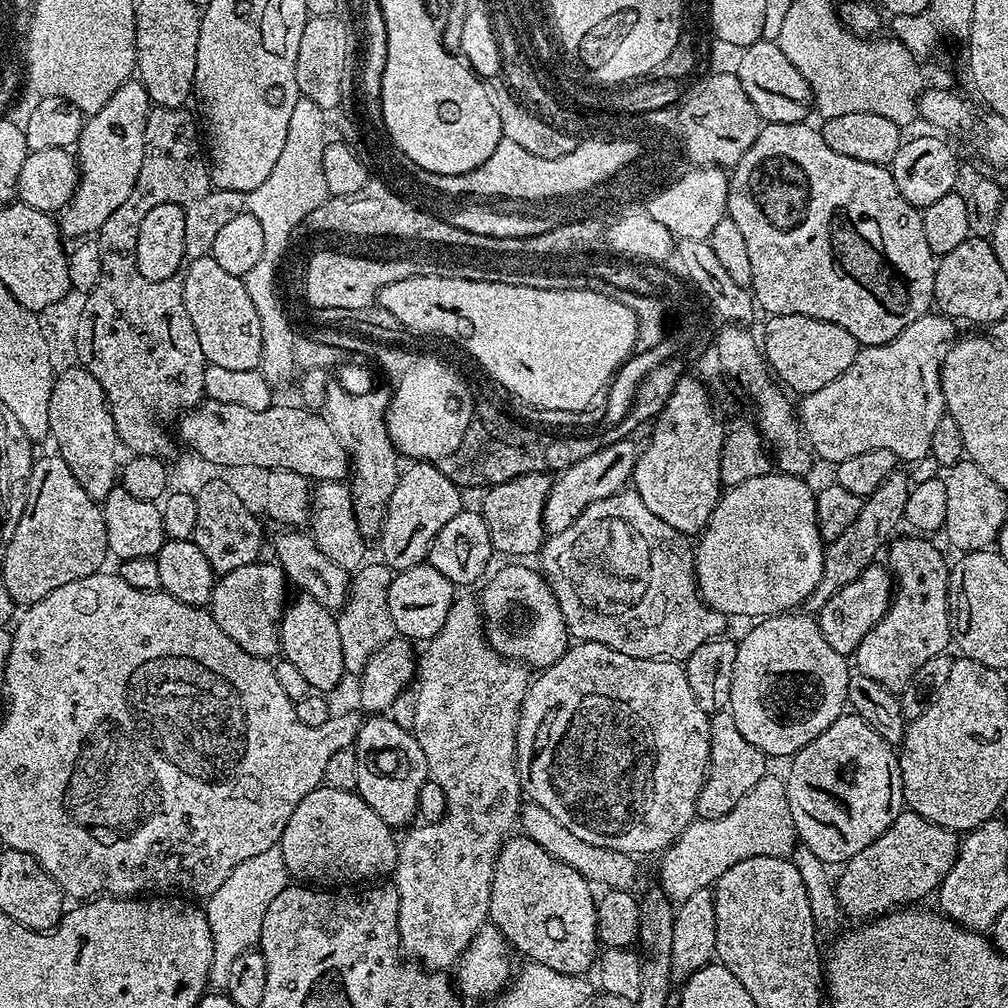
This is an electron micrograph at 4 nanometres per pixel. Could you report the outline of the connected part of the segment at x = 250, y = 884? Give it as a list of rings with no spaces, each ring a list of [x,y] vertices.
[[[275,847],[266,850],[262,854],[254,854],[254,858],[246,858],[246,862],[239,864],[230,874],[230,878],[226,878],[226,882],[222,882],[222,886],[218,886],[216,893],[207,897],[206,911],[213,938],[213,958],[210,975],[213,985],[227,985],[230,966],[233,964],[234,958],[238,958],[242,953],[255,949],[259,945],[262,918],[266,918],[266,910],[270,910],[270,902],[274,902],[274,898],[278,898],[278,894],[282,894],[282,890],[288,887],[289,883],[288,867],[282,858],[279,847]]]

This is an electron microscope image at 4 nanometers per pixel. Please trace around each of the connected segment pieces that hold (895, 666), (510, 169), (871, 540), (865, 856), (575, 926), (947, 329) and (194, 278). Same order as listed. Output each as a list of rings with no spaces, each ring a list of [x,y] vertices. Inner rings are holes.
[[[920,534],[907,535],[897,535],[886,548],[891,575],[898,581],[894,588],[892,605],[888,607],[888,612],[878,622],[878,626],[874,626],[874,630],[870,630],[866,638],[862,638],[854,653],[854,664],[856,660],[860,667],[857,668],[859,675],[874,678],[874,682],[882,682],[882,686],[893,690],[901,690],[908,683],[911,685],[918,666],[922,666],[922,662],[926,662],[934,654],[945,651],[952,640],[952,619],[948,616],[949,561],[944,561],[943,554],[928,541],[931,539]]]
[[[498,142],[494,146],[494,154],[482,162],[483,168],[488,168],[488,184],[480,188],[476,184],[476,176],[480,172],[476,169],[463,172],[457,176],[447,177],[443,181],[445,197],[470,198],[474,192],[504,192],[504,196],[573,196],[579,188],[587,187],[595,180],[608,176],[613,169],[619,168],[625,160],[633,156],[636,147],[625,142],[612,142],[610,144],[587,144],[580,148],[579,152],[572,153],[572,156],[564,157],[562,160],[547,161],[537,160],[536,157],[525,155],[516,144],[504,144]],[[520,156],[520,160],[516,160]],[[516,164],[520,164],[520,172],[516,172]]]
[[[897,470],[888,475],[886,482],[882,482],[882,486],[878,486],[878,490],[874,490],[874,494],[863,497],[864,505],[858,518],[854,522],[850,522],[850,526],[846,526],[846,530],[842,530],[842,534],[837,540],[827,541],[824,549],[822,578],[806,601],[809,613],[819,613],[820,608],[826,606],[826,602],[830,602],[834,593],[842,590],[842,586],[854,582],[854,578],[858,578],[858,574],[862,574],[862,570],[869,568],[879,557],[876,556],[879,552],[881,555],[882,549],[889,543],[893,533],[897,531],[895,528],[901,527],[909,491],[910,479],[908,480],[908,476],[903,470]]]
[[[905,810],[890,822],[890,826],[866,850],[858,850],[854,858],[839,869],[840,877],[835,877],[837,902],[840,911],[852,922],[867,922],[875,917],[883,916],[893,910],[899,910],[905,906],[915,905],[923,896],[928,896],[937,891],[940,883],[946,878],[950,866],[954,866],[956,855],[960,850],[961,837],[949,828],[938,826],[926,818],[922,818],[917,812]]]
[[[509,835],[496,855],[490,886],[488,919],[533,964],[579,976],[598,956],[596,901],[593,885],[570,866],[554,858],[529,836]]]
[[[929,314],[918,318],[918,322],[910,322],[898,338],[888,344],[870,344],[861,347],[854,358],[850,370],[846,374],[838,374],[834,382],[822,386],[822,390],[814,390],[799,401],[798,415],[806,443],[817,457],[829,460],[832,466],[841,464],[846,458],[854,458],[854,454],[866,454],[866,450],[882,450],[888,448],[897,458],[904,460],[928,460],[934,430],[938,427],[938,418],[946,414],[942,382],[940,381],[940,365],[943,361],[946,346],[957,339],[957,325],[943,314]]]
[[[211,254],[195,260],[186,270],[184,283],[186,314],[198,330],[198,343],[208,364],[223,366],[225,370],[257,370],[264,359],[264,327],[258,310],[248,293],[248,285],[241,277],[226,274]]]

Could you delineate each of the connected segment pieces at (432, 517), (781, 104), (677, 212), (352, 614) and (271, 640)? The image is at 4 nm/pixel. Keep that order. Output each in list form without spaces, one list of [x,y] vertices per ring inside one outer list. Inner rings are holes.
[[[409,463],[401,471],[400,481],[394,486],[380,534],[412,534],[418,528],[428,528],[432,533],[434,530],[442,530],[450,518],[462,511],[460,495],[462,492],[457,481],[442,474],[441,470],[429,464]]]
[[[758,40],[745,47],[739,54],[740,61],[734,65],[738,82],[742,82],[742,90],[746,90],[750,102],[754,102],[754,110],[758,110],[761,121],[768,124],[803,124],[809,119],[808,111],[813,111],[812,91],[802,74],[798,74],[798,66],[782,54],[777,41]]]
[[[696,166],[691,171],[677,175],[669,188],[661,187],[654,202],[647,206],[650,218],[662,222],[676,238],[698,238],[707,240],[714,226],[726,215],[728,210],[728,182],[730,176],[725,169],[715,166]]]
[[[370,562],[358,568],[351,577],[347,602],[336,616],[339,637],[342,639],[344,668],[347,673],[358,674],[377,650],[386,642],[395,639],[396,631],[388,602],[393,575],[388,565]]]
[[[257,562],[250,566],[238,566],[238,570],[225,572],[212,587],[210,611],[218,626],[246,654],[272,658],[280,652],[280,620],[284,616],[284,584],[286,573],[275,562]]]

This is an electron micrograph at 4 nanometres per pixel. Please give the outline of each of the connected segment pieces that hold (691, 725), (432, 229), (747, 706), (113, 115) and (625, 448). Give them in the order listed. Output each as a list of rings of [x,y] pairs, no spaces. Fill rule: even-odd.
[[[581,640],[573,643],[558,662],[543,669],[537,676],[540,677],[537,680],[535,677],[528,685],[528,692],[520,704],[520,717],[516,723],[516,772],[520,776],[523,795],[531,803],[550,810],[550,814],[554,814],[554,818],[558,818],[558,822],[562,822],[562,826],[570,830],[570,834],[594,846],[639,857],[638,855],[644,856],[647,852],[659,853],[679,840],[686,826],[697,819],[696,799],[708,776],[710,758],[710,716],[702,710],[702,706],[698,706],[694,693],[690,691],[684,664],[678,660],[630,658],[630,654],[622,654],[605,644]]]
[[[372,178],[355,194],[329,196],[308,216],[307,227],[316,232],[341,232],[344,236],[397,236],[400,240],[421,240],[424,244],[476,244],[477,236],[428,215],[415,203],[403,201],[383,179]]]
[[[795,611],[778,616],[765,616],[744,637],[739,637],[734,658],[734,682],[730,686],[730,702],[727,711],[732,713],[738,734],[758,746],[769,758],[791,758],[807,744],[814,742],[826,726],[845,715],[848,704],[849,661],[826,638],[822,638],[819,623],[811,615],[796,616]]]
[[[129,78],[102,106],[84,121],[80,141],[74,146],[74,155],[80,169],[80,181],[70,202],[58,213],[58,223],[65,237],[88,238],[99,233],[100,227],[130,198],[138,170],[142,170],[144,143],[146,142],[146,118],[150,111],[148,92],[139,79]]]
[[[616,440],[613,444],[611,441],[605,443],[598,454],[590,454],[590,458],[582,458],[582,462],[574,462],[574,466],[559,473],[553,479],[544,507],[545,533],[555,534],[566,530],[566,526],[570,526],[594,502],[625,491],[629,487],[637,455],[638,444],[634,441]]]

